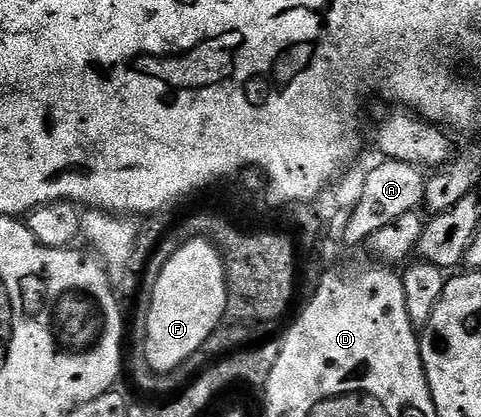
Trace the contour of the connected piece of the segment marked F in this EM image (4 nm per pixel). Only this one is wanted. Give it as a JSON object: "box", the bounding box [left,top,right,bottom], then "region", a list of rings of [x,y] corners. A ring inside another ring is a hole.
{"box":[143,237,227,372],"region":[[[191,237],[180,242],[179,248],[165,261],[157,281],[149,288],[151,304],[147,307],[147,336],[143,339],[143,355],[146,366],[157,372],[172,371],[184,363],[224,322],[227,310],[227,270],[223,267],[223,257],[216,244],[206,237]]]}

